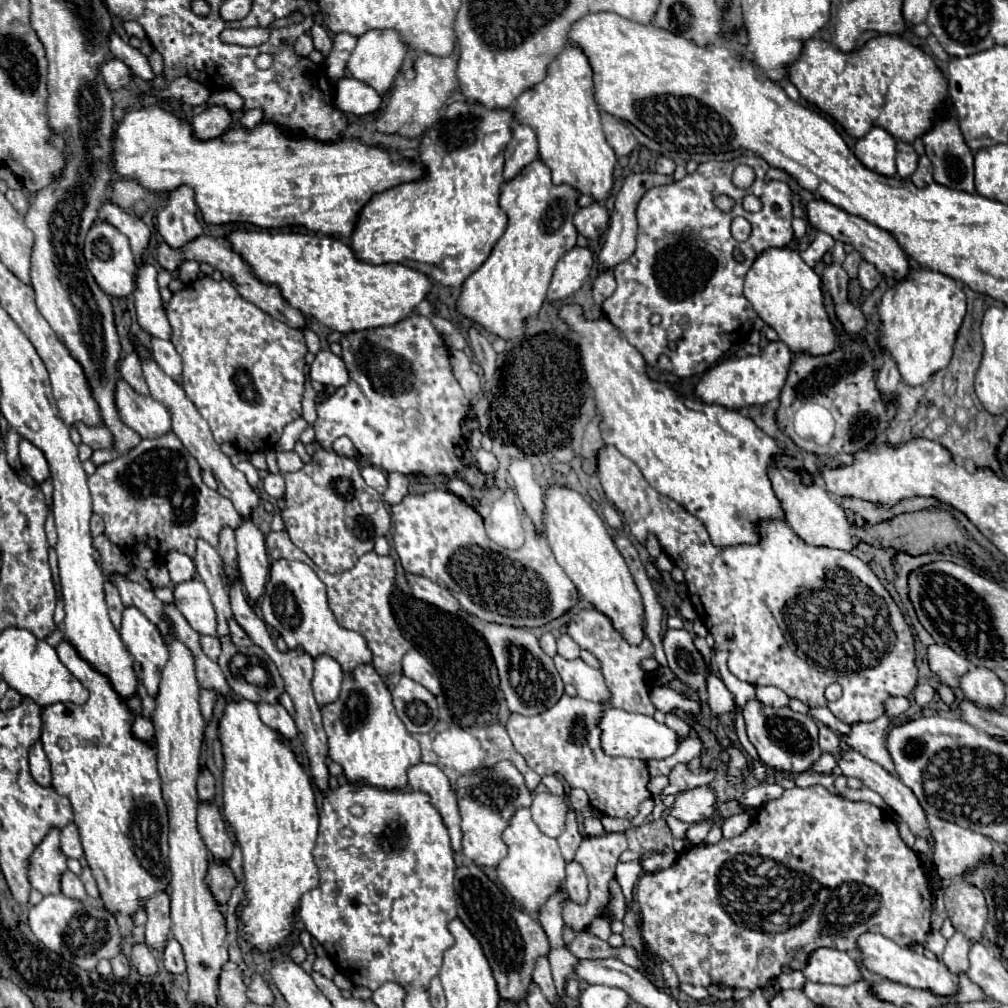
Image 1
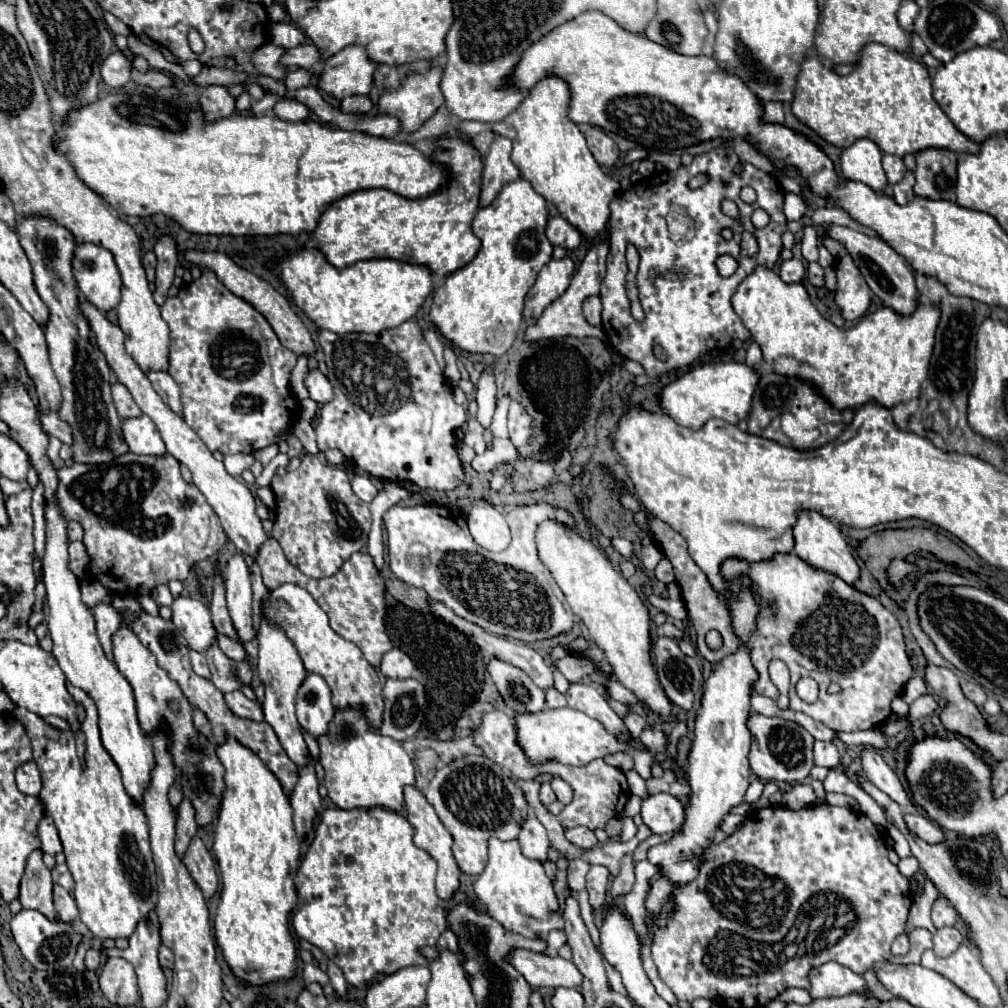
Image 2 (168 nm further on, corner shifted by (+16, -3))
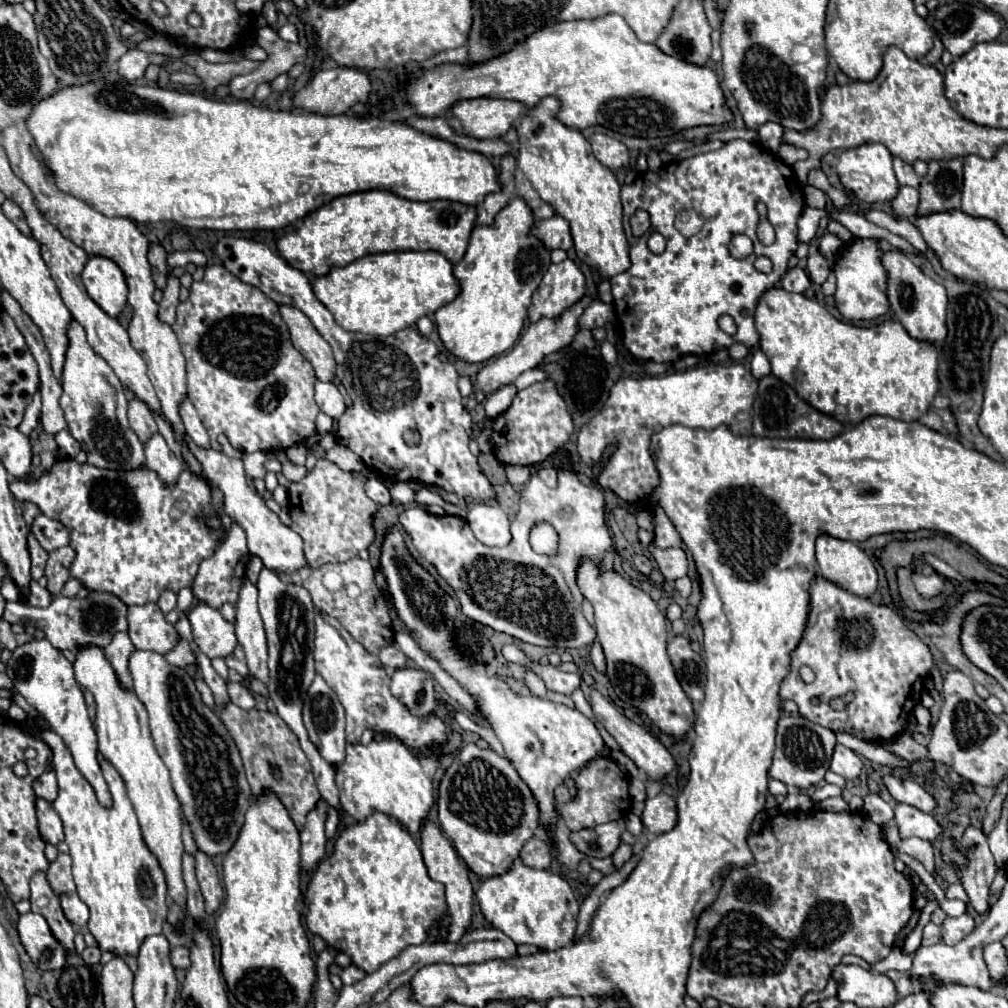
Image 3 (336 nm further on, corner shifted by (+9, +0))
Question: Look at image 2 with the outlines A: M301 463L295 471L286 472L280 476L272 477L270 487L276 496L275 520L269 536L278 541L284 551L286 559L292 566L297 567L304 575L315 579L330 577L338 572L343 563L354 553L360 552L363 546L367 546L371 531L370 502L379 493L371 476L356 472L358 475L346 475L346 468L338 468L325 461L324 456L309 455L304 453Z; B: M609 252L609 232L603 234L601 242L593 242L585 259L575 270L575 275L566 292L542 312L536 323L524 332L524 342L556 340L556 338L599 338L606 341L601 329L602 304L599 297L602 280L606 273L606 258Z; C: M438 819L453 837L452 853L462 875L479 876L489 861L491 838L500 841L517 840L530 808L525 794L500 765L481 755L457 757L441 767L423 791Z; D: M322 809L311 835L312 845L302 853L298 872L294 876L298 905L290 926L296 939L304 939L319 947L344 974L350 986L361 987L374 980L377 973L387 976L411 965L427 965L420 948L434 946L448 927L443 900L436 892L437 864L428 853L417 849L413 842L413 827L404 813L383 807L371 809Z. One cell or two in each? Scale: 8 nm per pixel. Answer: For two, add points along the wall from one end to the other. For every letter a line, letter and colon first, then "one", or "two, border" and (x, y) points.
A: two, border (352, 477), (350, 480), (351, 489), (361, 500), (369, 503)
B: two, border (598, 296), (591, 295), (582, 304), (582, 313), (590, 324), (600, 327)
C: one
D: one

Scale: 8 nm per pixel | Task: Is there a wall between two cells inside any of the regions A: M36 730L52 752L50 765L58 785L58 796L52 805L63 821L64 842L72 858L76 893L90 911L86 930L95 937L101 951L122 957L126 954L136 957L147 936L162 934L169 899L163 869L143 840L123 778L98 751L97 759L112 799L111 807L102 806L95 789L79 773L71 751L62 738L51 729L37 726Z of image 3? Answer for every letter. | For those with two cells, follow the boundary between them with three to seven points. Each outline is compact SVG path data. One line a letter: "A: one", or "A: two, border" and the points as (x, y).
A: one

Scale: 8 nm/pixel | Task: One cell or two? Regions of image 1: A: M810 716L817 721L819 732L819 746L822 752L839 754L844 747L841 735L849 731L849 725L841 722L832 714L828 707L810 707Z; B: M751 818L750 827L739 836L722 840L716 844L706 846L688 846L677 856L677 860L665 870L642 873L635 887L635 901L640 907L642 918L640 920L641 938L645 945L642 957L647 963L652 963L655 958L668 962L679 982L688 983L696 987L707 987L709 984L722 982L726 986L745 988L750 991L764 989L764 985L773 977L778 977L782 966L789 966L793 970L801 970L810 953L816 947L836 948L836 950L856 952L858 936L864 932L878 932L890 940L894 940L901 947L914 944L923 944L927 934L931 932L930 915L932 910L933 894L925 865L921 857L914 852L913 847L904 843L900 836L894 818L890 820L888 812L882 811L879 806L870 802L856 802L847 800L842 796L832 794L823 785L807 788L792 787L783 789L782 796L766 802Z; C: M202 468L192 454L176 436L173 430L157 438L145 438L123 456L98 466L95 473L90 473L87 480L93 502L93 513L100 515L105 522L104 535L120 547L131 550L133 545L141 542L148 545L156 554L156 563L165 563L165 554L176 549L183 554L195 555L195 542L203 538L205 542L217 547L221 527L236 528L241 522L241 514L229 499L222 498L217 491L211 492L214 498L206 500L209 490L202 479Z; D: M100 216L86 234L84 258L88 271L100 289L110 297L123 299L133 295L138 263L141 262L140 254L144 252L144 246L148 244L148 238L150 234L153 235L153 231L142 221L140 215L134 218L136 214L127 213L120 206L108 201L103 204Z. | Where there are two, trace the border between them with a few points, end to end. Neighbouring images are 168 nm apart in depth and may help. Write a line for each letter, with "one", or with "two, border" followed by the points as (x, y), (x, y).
A: two, border (817, 723), (821, 721), (840, 735)
B: one
C: one
D: two, border (100, 217), (111, 223), (127, 238), (134, 259), (138, 262)

